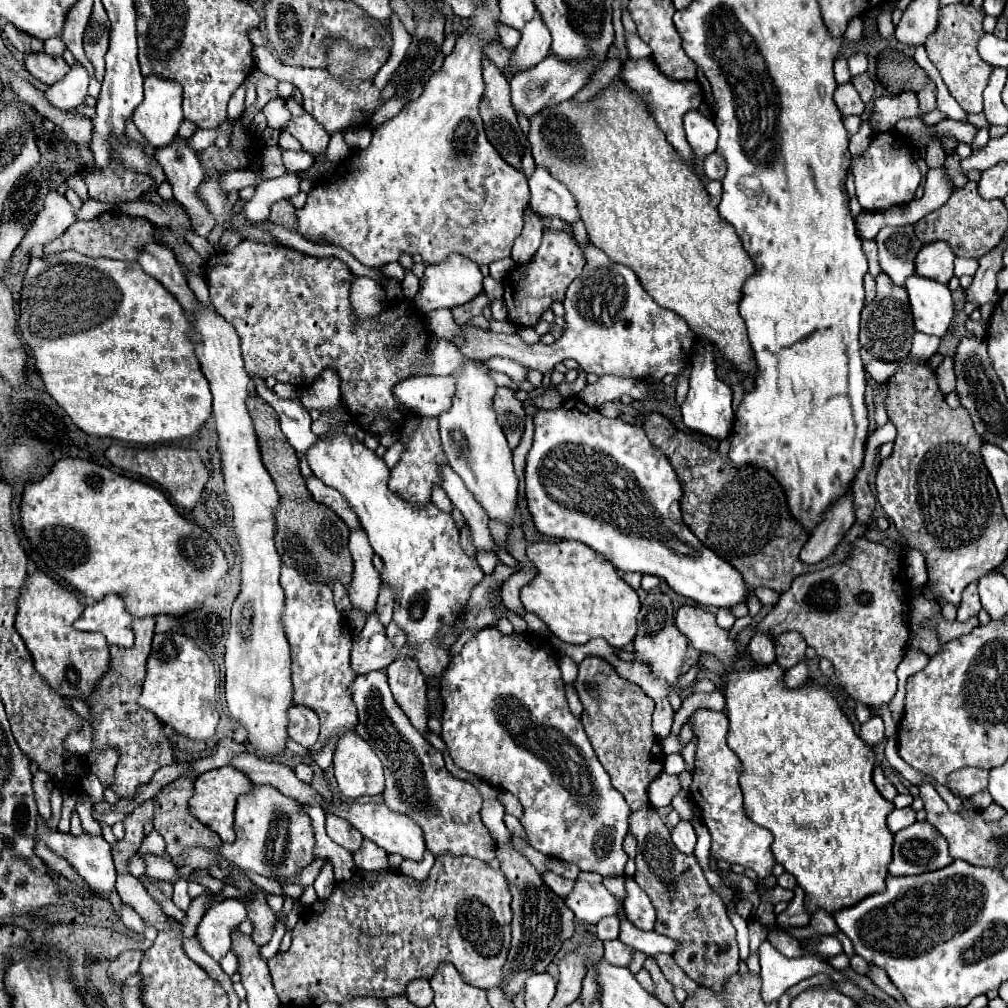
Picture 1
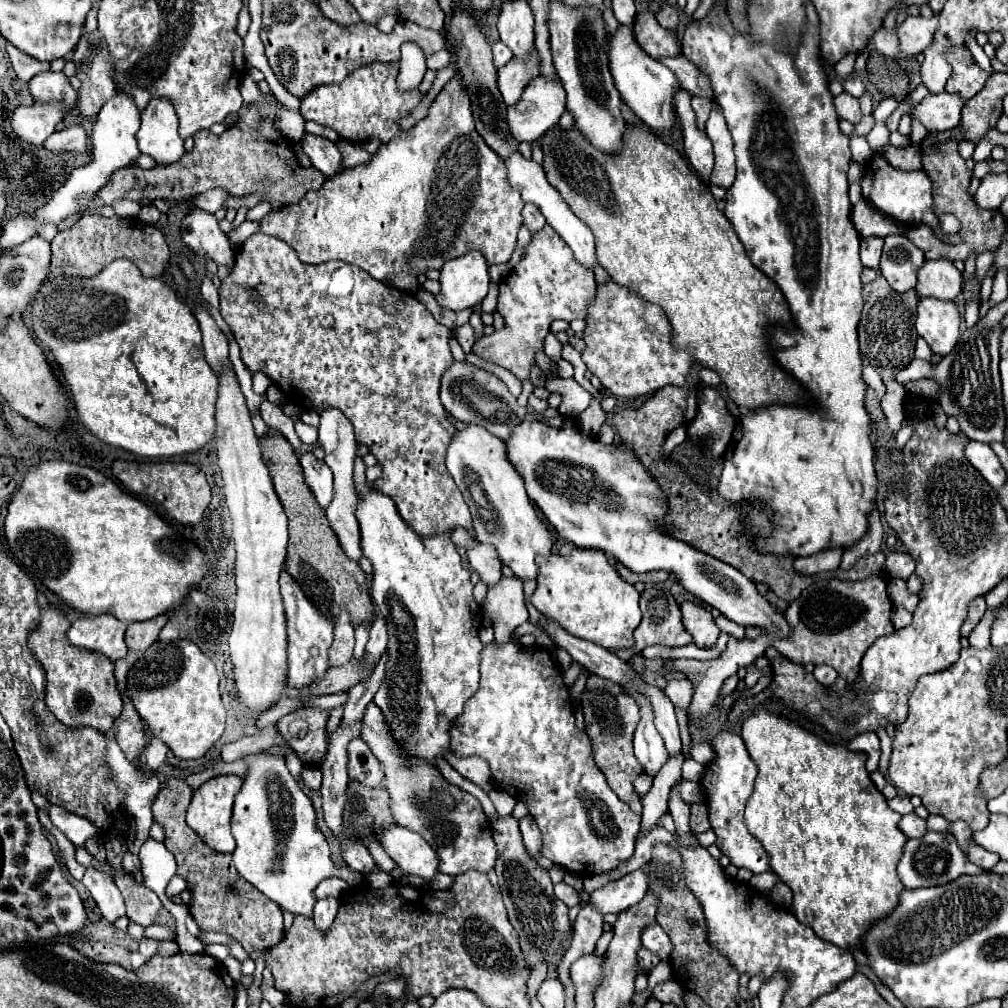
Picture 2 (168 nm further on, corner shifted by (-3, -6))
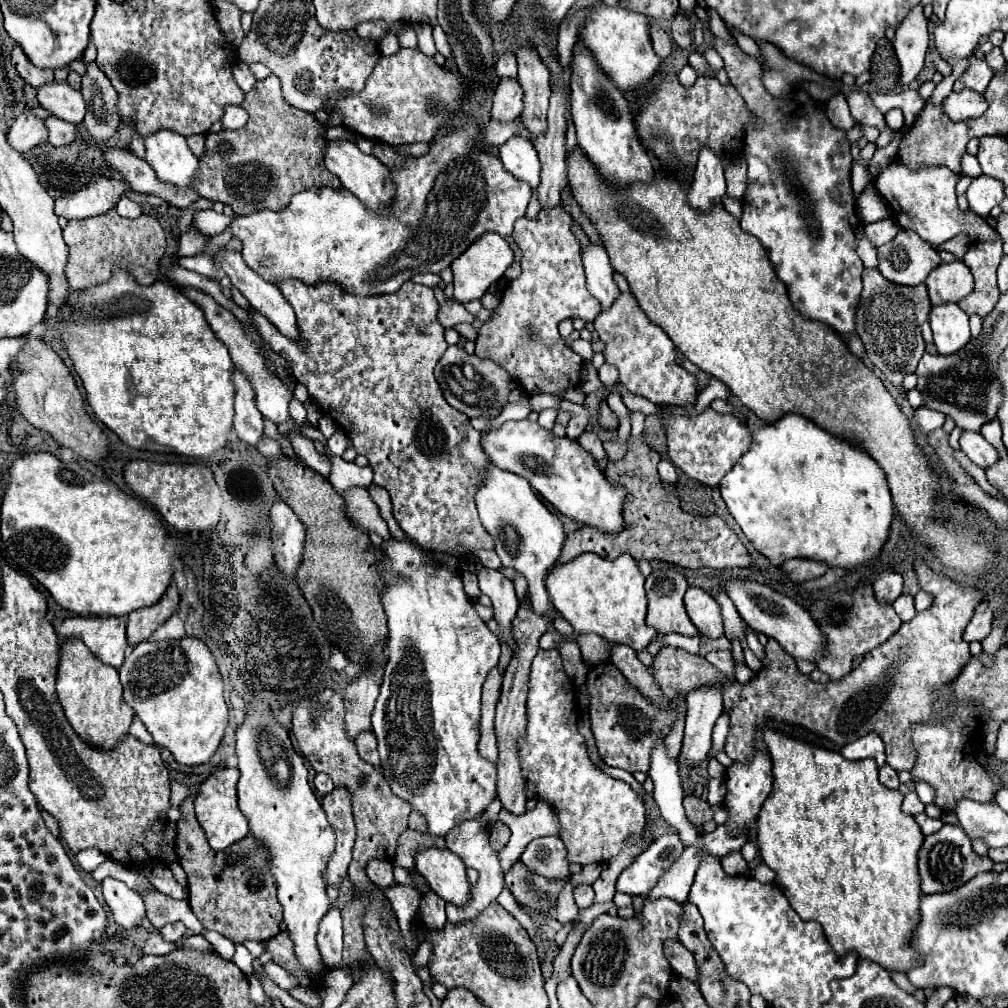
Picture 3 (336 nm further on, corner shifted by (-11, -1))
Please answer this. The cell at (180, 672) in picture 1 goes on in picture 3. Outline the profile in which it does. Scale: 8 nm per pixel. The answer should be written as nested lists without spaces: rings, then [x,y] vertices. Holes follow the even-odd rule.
[[[180,638],[164,642],[140,642],[132,654],[124,660],[120,672],[120,682],[124,686],[124,700],[134,708],[138,718],[144,722],[154,742],[168,748],[176,762],[186,766],[204,764],[216,752],[224,730],[228,726],[228,706],[224,700],[224,680],[216,666],[216,660],[208,646],[198,638]]]

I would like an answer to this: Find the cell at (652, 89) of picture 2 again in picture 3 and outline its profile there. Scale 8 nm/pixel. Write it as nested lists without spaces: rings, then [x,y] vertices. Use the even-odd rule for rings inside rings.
[[[598,4],[590,8],[586,24],[580,30],[580,38],[592,50],[596,62],[612,76],[618,88],[624,92],[630,92],[646,86],[662,66],[662,58],[656,56],[656,52],[652,50],[648,28],[650,28],[648,18],[644,18],[638,12]]]

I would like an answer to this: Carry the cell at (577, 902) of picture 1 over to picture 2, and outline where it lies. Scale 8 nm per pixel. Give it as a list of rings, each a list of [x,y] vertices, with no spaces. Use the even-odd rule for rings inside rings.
[[[642,865],[636,871],[624,875],[622,879],[610,881],[602,889],[596,889],[590,895],[590,901],[602,915],[606,913],[618,915],[620,911],[642,901],[642,897],[648,891],[648,877],[650,877],[650,865]]]

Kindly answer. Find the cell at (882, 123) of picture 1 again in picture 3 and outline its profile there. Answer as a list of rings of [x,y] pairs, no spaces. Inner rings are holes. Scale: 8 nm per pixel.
[[[964,88],[960,92],[952,92],[948,98],[944,98],[942,108],[950,120],[960,122],[960,120],[982,116],[986,112],[988,104],[982,94],[978,94],[970,88]]]

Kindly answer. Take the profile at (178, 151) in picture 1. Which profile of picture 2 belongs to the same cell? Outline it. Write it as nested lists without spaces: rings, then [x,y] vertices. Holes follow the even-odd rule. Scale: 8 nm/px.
[[[190,211],[180,229],[182,243],[192,249],[194,255],[212,259],[216,265],[226,265],[230,271],[234,267],[234,251],[226,233],[220,231],[218,221],[212,213]]]

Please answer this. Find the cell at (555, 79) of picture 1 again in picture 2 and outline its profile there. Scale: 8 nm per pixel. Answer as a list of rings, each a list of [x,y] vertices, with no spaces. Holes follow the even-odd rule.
[[[538,77],[524,89],[520,101],[508,109],[506,121],[516,141],[532,143],[554,127],[564,111],[566,95],[560,79],[544,81],[544,77]]]

